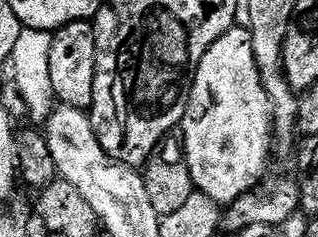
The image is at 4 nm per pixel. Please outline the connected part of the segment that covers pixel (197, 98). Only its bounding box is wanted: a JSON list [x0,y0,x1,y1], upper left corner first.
[180,27,272,206]

